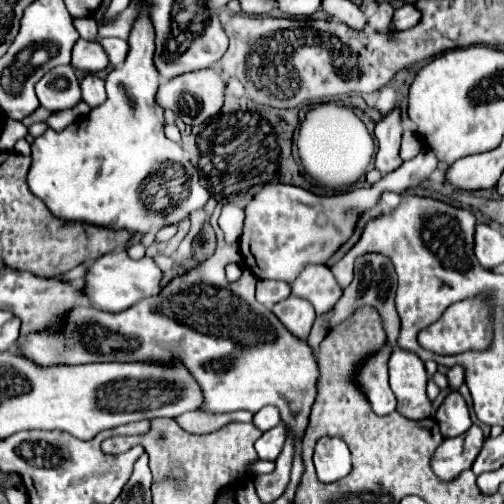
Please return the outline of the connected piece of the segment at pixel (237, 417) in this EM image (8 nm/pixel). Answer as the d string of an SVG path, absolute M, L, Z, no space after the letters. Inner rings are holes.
M184 412L178 416L178 424L194 434L210 434L230 422L250 422L252 412L228 412L228 414L202 414L202 412Z

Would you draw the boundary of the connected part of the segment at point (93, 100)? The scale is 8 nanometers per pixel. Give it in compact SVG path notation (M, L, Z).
M88 74L82 84L82 100L90 106L90 108L96 108L100 106L104 100L106 100L106 92L104 92L104 80L100 80L98 76L92 76Z

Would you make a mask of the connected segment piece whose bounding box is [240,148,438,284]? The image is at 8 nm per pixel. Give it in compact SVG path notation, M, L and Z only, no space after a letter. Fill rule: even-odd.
M424 148L414 160L386 174L370 188L356 188L336 196L316 196L292 184L266 184L244 208L246 220L240 236L240 254L244 266L260 280L284 280L292 284L306 264L326 264L332 254L354 234L362 212L376 206L384 192L406 194L428 180L438 168L434 152Z

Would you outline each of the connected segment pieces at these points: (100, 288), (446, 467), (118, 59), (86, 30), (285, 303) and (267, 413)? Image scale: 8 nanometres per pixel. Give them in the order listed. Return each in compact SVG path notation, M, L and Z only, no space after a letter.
M116 250L110 252L102 258L98 258L86 274L86 284L84 292L90 298L94 308L102 308L106 312L124 312L138 304L140 300L154 296L160 292L160 280L162 280L162 270L156 266L156 262L148 256L140 260L128 258L126 250Z
M476 424L462 436L446 438L432 456L432 470L438 474L438 478L452 480L462 470L472 466L482 444L484 444L482 428Z
M100 38L98 42L102 44L104 52L108 54L110 66L122 64L122 60L126 58L126 52L128 52L128 42L126 40L120 40L120 38Z
M93 17L76 18L76 20L74 20L74 28L78 30L80 38L85 40L96 40L98 27L99 25L97 25Z
M290 296L290 298L282 300L282 302L278 302L272 308L272 312L288 328L288 332L294 334L300 340L308 338L308 334L312 330L312 324L316 320L314 308L306 300L296 298L296 296Z
M274 406L262 408L262 412L254 414L254 420L252 420L252 424L254 424L258 430L262 430L262 432L274 428L278 422L280 422L280 412L278 412L278 408L274 408Z

